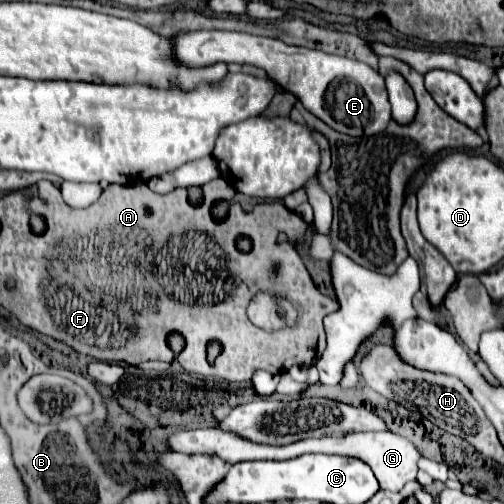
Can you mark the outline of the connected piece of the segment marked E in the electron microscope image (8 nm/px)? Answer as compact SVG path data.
M227 30L177 32L173 34L173 40L173 58L183 66L199 68L211 66L215 62L265 66L265 72L275 78L277 84L281 84L285 90L297 94L309 112L343 134L373 136L383 132L391 120L391 104L387 100L385 80L377 70L363 62L331 56L319 50L289 46L277 38L263 38Z

